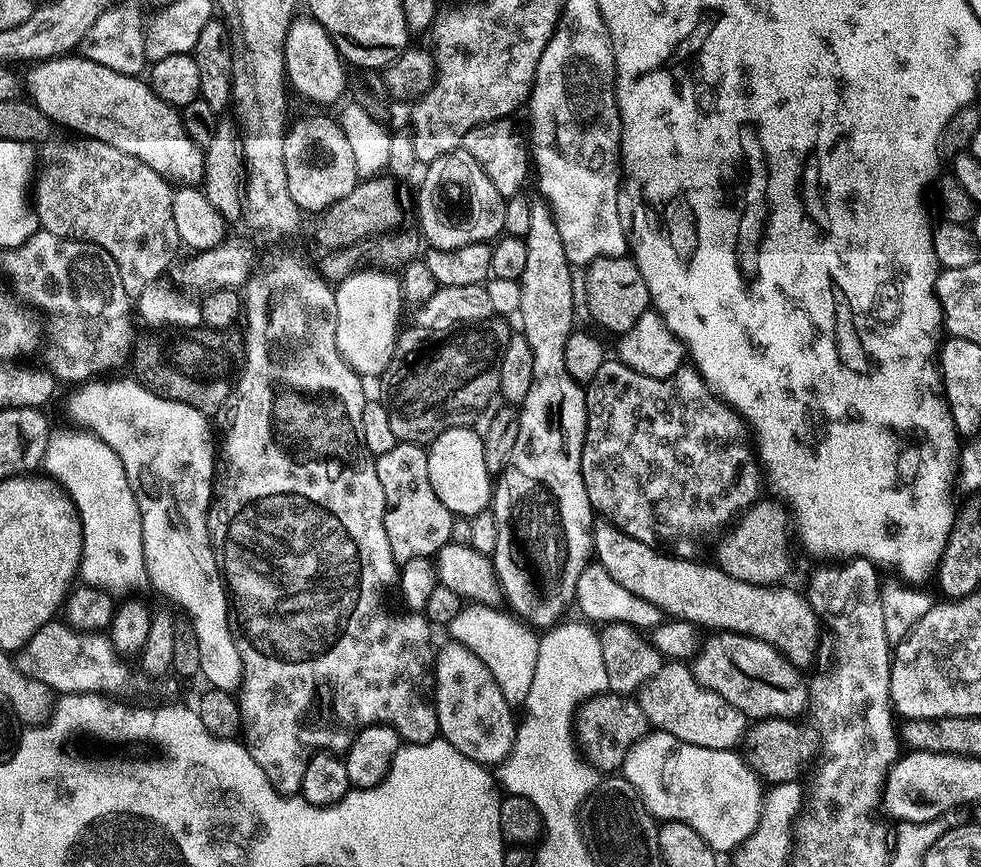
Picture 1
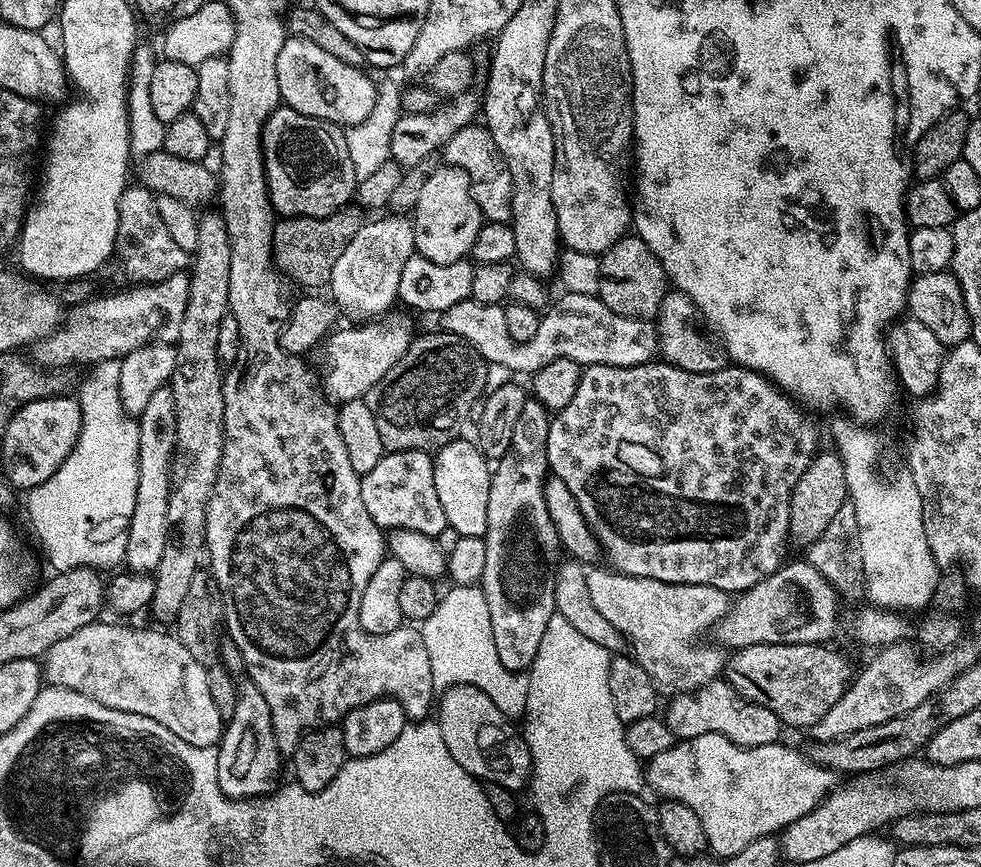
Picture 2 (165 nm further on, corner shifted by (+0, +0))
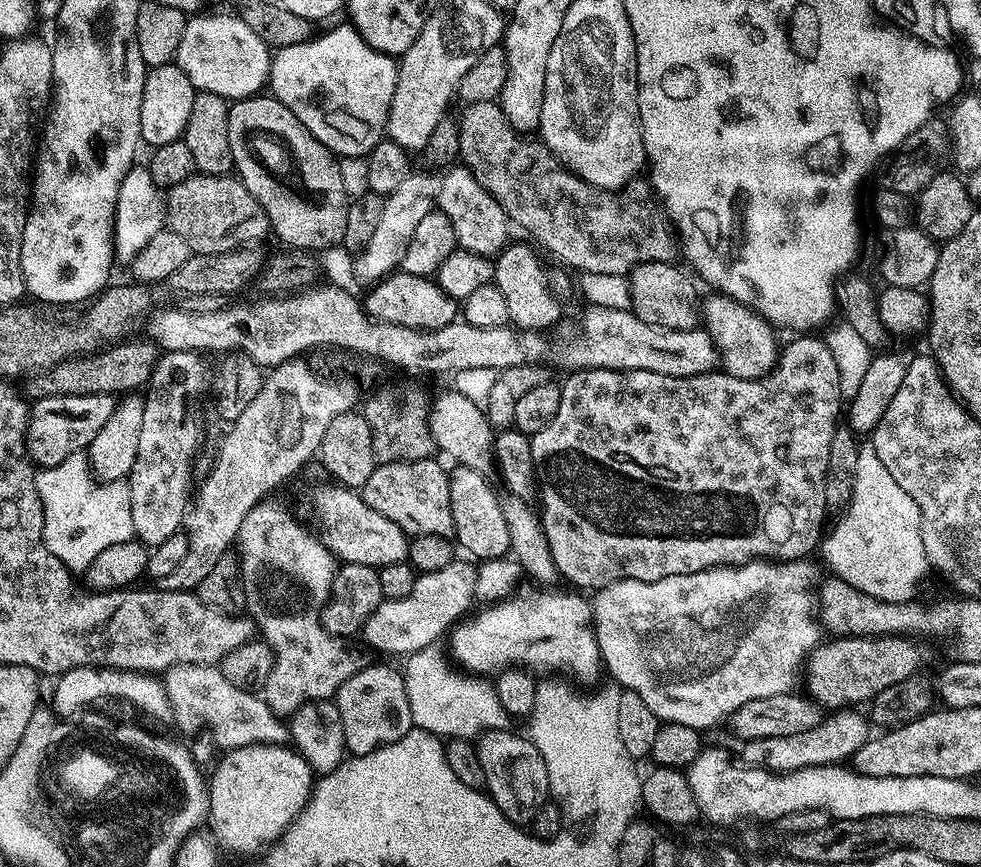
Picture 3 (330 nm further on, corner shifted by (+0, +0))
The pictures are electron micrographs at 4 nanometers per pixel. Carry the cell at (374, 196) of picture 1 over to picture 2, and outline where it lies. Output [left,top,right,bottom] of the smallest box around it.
[272,206,362,289]

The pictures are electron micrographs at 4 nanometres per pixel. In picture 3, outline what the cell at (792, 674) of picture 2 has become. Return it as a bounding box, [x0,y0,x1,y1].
[802,636,920,710]

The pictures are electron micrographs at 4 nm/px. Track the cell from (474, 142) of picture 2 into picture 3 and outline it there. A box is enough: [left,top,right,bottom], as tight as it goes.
[434,166,510,258]

